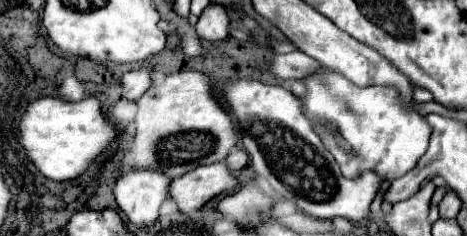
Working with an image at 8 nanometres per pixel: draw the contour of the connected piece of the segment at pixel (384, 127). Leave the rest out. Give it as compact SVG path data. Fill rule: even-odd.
M323 68L323 74L315 74L315 78L309 78L305 86L307 94L301 98L305 114L321 124L323 142L327 142L327 148L333 152L345 178L357 178L363 170L377 170L381 180L395 180L407 174L425 154L431 130L425 118L421 118L419 114L411 114L411 110L403 110L399 94L395 94L395 90L387 90L381 86L351 86L347 78L327 68ZM323 122L337 124L341 136L353 150L351 154L335 146L335 138L331 138L331 134L323 128Z

